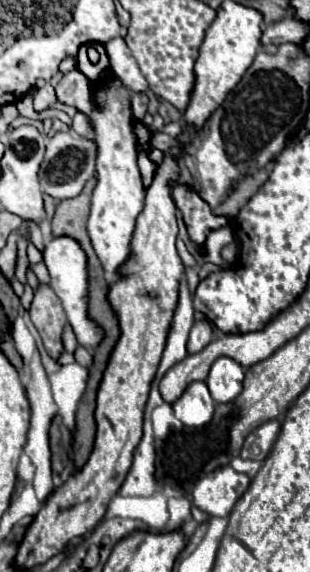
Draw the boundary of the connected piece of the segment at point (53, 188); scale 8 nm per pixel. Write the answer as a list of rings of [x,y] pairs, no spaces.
[[[58,132],[46,144],[46,156],[40,166],[40,184],[42,190],[56,200],[74,198],[82,192],[86,180],[96,172],[96,152],[98,146],[92,138],[80,138],[74,132]]]

